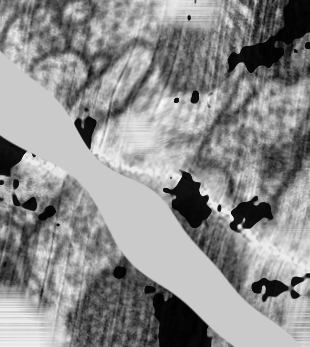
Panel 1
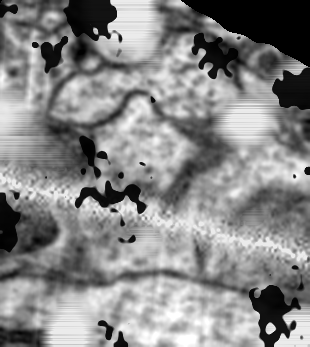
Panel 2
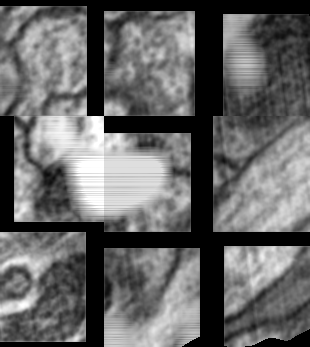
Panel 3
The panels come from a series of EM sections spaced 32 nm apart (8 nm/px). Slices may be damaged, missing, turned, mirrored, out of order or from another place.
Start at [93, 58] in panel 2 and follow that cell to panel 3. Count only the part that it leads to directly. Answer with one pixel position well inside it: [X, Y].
[26, 116]

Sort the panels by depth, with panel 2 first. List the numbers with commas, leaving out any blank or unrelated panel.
2, 3, 1

